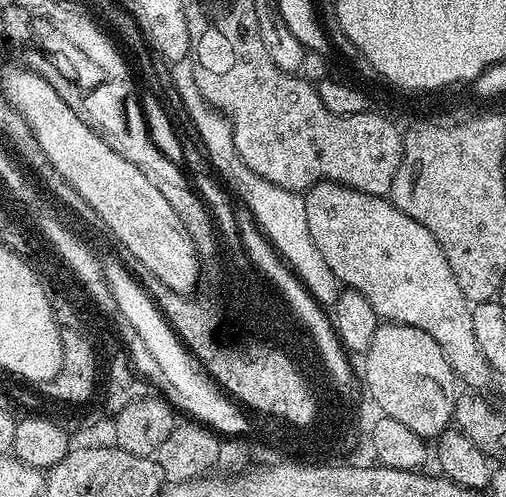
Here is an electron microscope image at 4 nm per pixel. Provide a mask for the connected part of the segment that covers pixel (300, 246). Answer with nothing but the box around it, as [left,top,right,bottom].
[175,65,342,308]

